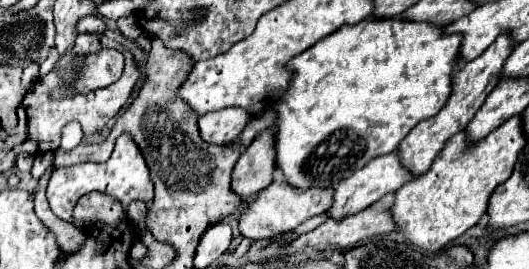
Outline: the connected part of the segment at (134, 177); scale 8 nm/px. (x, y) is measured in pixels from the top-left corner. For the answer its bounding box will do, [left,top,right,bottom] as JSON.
[46,133,153,221]

